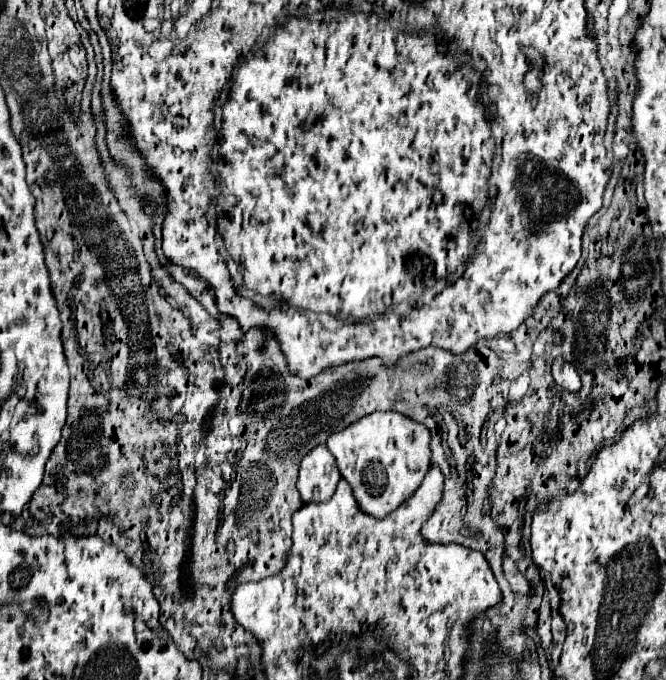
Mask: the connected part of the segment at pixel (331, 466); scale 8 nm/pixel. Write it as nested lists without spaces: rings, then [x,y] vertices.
[[[316,446],[300,464],[298,490],[302,500],[314,504],[328,502],[334,496],[340,478],[342,474],[330,450],[326,446]]]

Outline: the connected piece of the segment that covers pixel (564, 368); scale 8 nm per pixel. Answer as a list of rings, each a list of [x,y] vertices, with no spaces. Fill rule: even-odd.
[[[556,358],[552,362],[552,376],[554,376],[554,382],[558,386],[566,388],[572,394],[578,394],[580,388],[582,388],[582,382],[580,382],[576,368],[572,364],[566,364],[562,358]]]

